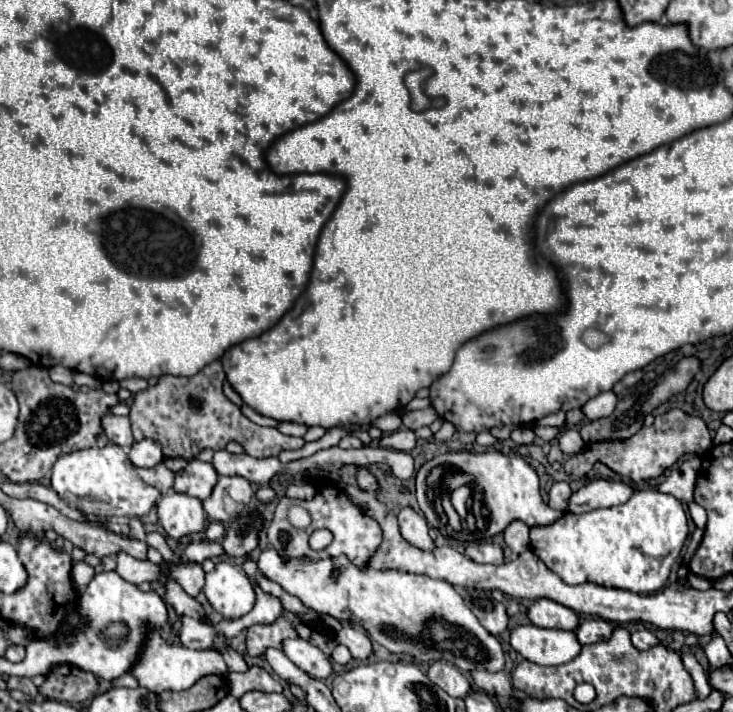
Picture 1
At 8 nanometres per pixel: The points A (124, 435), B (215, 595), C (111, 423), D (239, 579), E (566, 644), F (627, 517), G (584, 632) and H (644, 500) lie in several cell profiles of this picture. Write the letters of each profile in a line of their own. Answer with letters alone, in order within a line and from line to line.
A C
B D
E
F H
G

